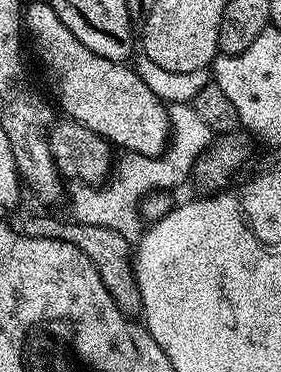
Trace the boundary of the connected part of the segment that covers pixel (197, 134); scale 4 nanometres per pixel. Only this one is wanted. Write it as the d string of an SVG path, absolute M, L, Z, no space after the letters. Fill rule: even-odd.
M173 104L168 110L168 124L170 126L170 140L166 152L159 157L142 156L141 153L127 152L121 160L117 160L109 187L95 187L78 185L72 193L73 220L82 224L100 225L114 229L129 241L139 240L144 223L138 217L138 203L152 189L172 189L184 180L193 176L196 161L204 150L212 144L214 134L202 119L198 119L198 111L192 109L191 104Z

